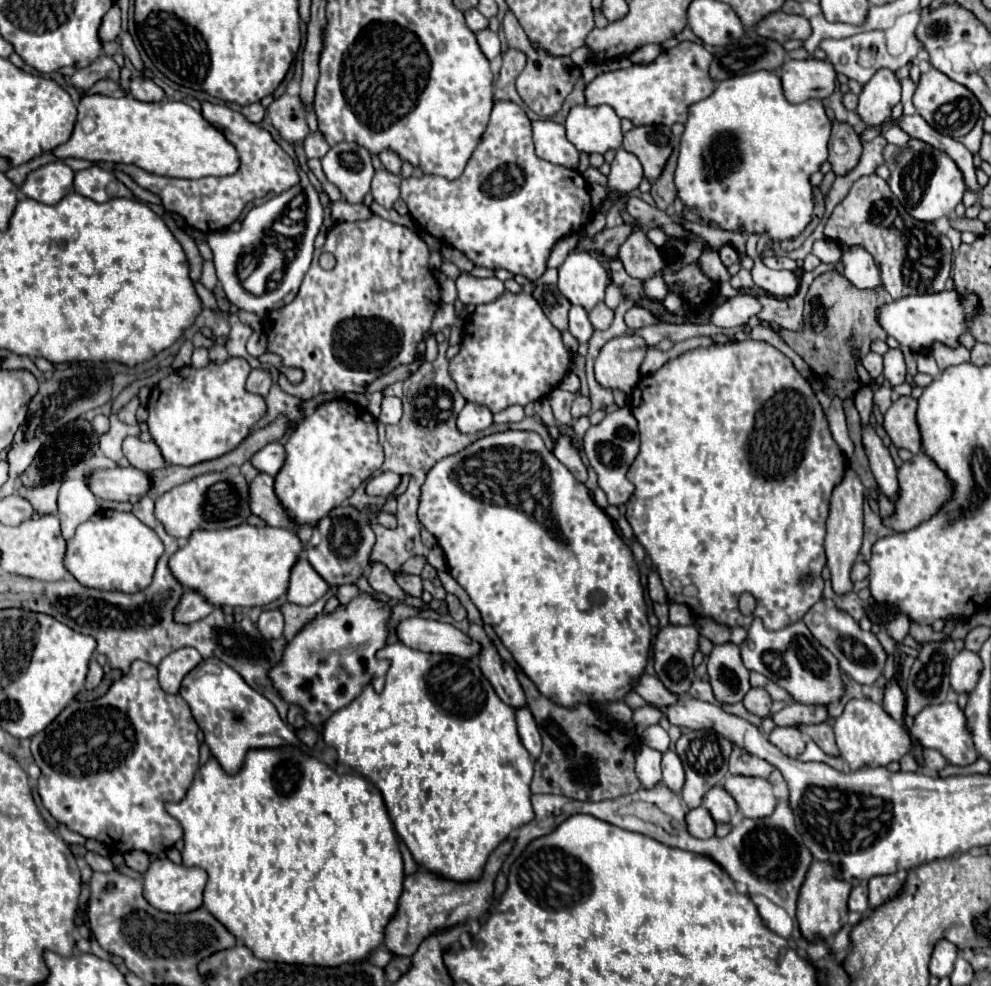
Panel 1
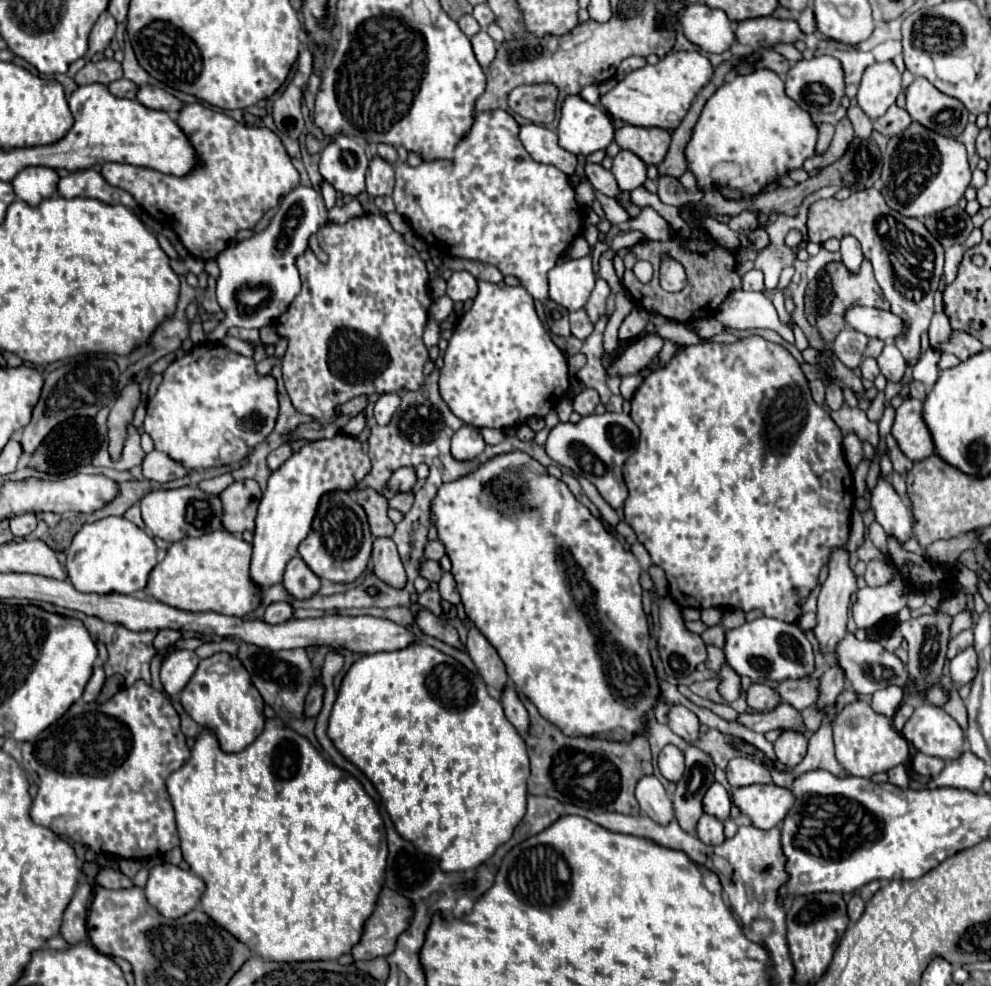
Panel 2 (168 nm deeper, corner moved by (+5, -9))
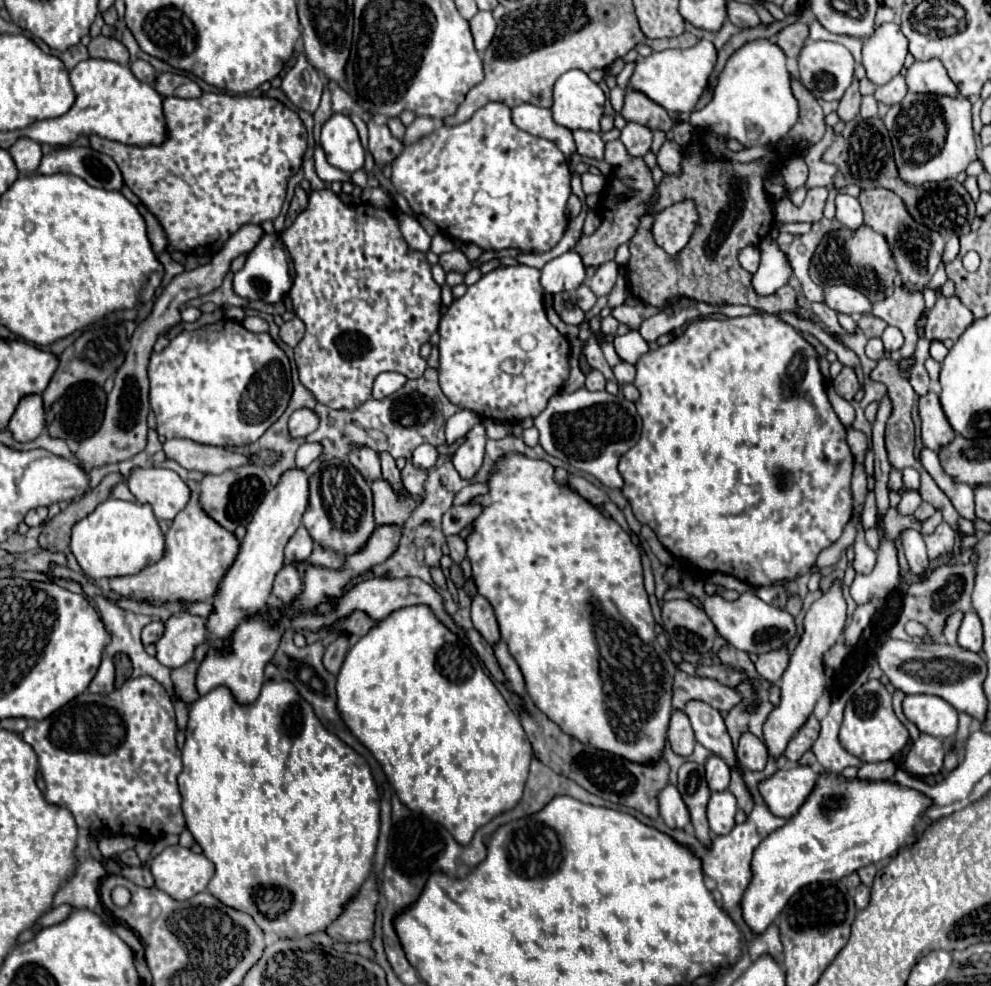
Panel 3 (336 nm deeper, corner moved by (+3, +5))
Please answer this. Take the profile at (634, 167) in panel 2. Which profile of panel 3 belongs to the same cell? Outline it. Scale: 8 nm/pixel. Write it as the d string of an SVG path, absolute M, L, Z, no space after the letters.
M627 122L627 126L621 130L621 142L625 144L631 156L645 156L647 150L651 148L651 140L653 140L653 130L649 126Z

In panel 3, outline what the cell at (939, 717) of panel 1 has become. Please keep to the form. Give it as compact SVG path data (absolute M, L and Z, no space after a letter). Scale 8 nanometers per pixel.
M913 694L903 700L903 714L921 732L935 738L951 738L957 732L957 710L939 696Z

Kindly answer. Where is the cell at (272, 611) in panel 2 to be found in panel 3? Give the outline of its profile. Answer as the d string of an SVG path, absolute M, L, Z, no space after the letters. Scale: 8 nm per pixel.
M285 564L275 576L273 596L283 602L289 602L293 600L293 596L297 596L297 592L301 592L301 576L293 564Z

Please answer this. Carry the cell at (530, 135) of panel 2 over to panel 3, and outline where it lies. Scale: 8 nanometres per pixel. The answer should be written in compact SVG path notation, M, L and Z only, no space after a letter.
M519 104L513 108L513 124L519 130L529 132L531 136L555 142L565 156L575 152L571 130L555 124L549 108L541 108L535 104Z

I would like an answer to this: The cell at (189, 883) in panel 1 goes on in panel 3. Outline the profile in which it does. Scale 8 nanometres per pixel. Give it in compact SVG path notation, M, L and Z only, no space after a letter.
M179 844L167 846L153 862L151 874L155 886L175 900L189 900L207 890L215 866L203 854L195 854Z

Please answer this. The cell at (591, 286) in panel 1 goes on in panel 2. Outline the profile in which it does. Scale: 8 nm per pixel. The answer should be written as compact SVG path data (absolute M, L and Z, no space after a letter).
M589 256L569 260L549 272L549 298L569 312L575 312L587 304L593 286L595 274Z

